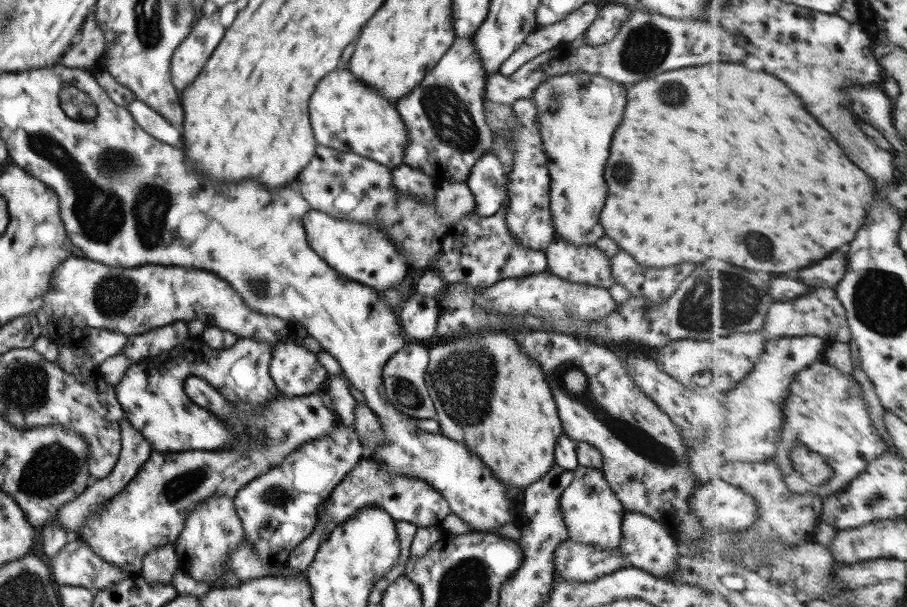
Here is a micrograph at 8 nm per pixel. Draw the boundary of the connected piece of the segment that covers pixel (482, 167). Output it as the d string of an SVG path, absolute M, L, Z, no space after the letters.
M496 154L482 155L470 170L466 183L474 194L474 215L478 217L493 216L509 200L506 176Z

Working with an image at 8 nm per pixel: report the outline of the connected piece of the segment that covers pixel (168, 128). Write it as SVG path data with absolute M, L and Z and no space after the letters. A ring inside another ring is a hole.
M136 99L127 109L132 114L132 118L138 123L138 126L148 132L150 136L170 146L180 148L180 150L184 148L181 128L171 125L163 115L158 114L153 108Z

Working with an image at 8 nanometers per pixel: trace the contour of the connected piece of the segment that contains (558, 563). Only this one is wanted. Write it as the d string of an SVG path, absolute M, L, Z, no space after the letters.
M568 539L554 550L555 575L574 583L589 583L624 569L627 559L616 547L608 549Z

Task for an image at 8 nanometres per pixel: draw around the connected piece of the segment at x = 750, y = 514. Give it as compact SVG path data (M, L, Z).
M711 480L704 484L698 484L689 499L690 512L700 519L700 525L704 529L730 529L739 530L750 528L760 518L759 501L743 490L742 487L725 480Z

